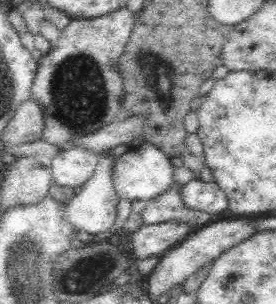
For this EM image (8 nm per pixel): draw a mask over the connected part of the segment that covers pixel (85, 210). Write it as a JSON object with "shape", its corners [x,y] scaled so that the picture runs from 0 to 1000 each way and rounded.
{"shape":[[[399,497],[359,507],[359,539],[348,543],[341,576],[290,615],[279,635],[250,668],[232,671],[221,717],[236,737],[279,757],[279,763],[315,763],[330,773],[355,773],[359,766],[388,766],[417,740],[424,717],[424,671],[431,648],[409,615],[399,563],[417,520],[399,510]]]}

